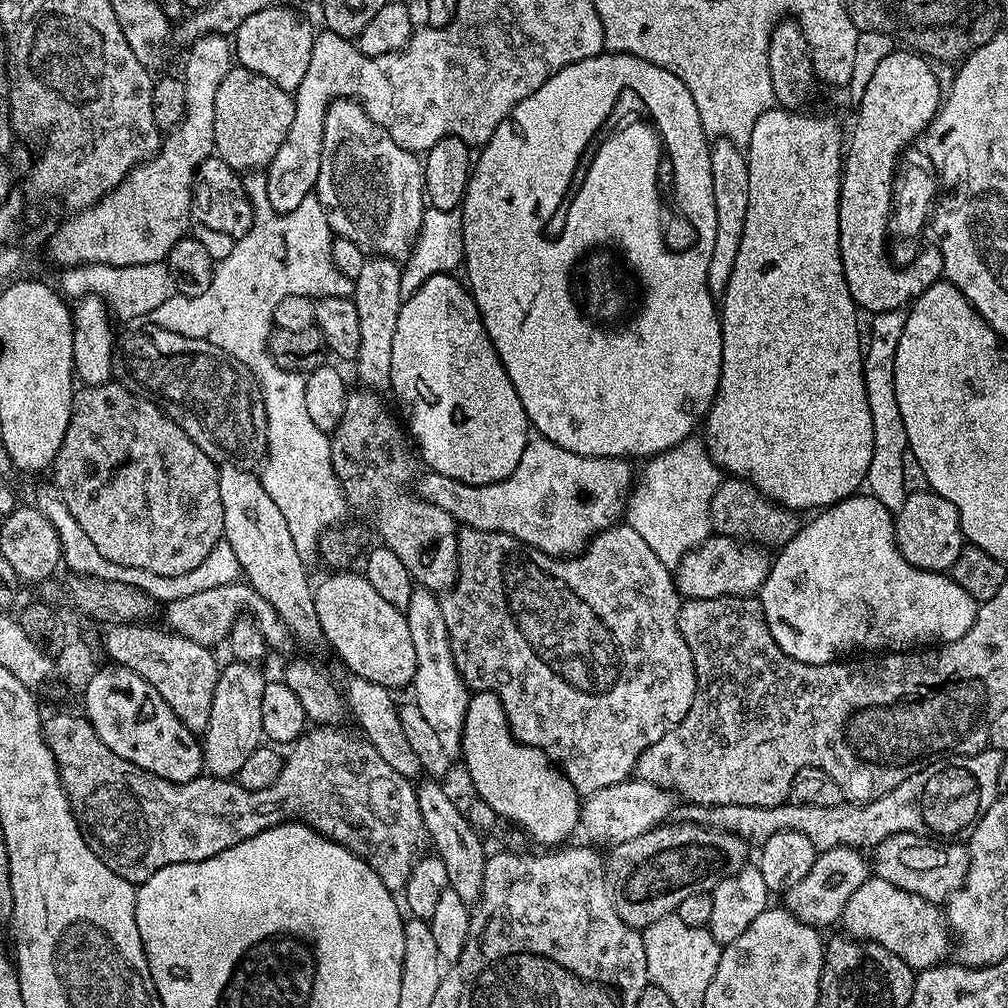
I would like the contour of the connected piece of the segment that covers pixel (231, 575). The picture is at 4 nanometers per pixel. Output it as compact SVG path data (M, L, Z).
M48 482L48 484L42 485L36 492L34 504L42 514L46 514L46 518L50 518L54 530L58 530L58 538L62 542L62 554L64 555L62 564L65 569L68 568L69 573L90 578L102 578L110 582L126 582L130 586L142 590L157 602L167 602L177 600L180 596L198 594L198 590L214 590L214 586L235 584L241 579L240 563L234 550L227 542L216 544L214 550L206 556L206 562L202 562L202 566L190 570L190 574L159 576L150 574L150 570L138 570L134 566L118 566L114 562L110 562L110 558L105 558L98 550L98 546L94 546L94 541L86 534L86 530L82 530L82 526L78 526L74 514L70 514L70 510L66 510L66 502L62 502L60 491L57 490L55 483Z

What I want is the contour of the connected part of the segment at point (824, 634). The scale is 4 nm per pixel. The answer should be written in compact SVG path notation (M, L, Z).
M853 494L844 500L839 500L837 504L829 504L827 508L817 511L813 516L816 517L809 524L808 521L801 523L798 534L794 534L794 538L790 538L790 542L786 542L784 547L775 553L768 569L766 582L758 593L764 617L770 626L770 634L774 634L774 642L778 642L778 646L782 646L782 650L786 654L790 654L790 658L807 664L831 664L837 658L843 657L840 656L843 652L852 652L855 648L869 648L872 651L869 653L872 654L880 654L885 650L889 653L907 653L909 650L916 650L921 646L936 646L954 642L958 638L962 638L962 634L966 634L966 630L970 630L970 626L974 626L978 601L970 598L970 594L966 594L966 590L962 590L962 586L958 586L958 582L954 582L951 575L943 572L927 572L906 562L906 558L900 553L900 547L896 545L893 513L889 512L886 506L882 506L882 502L878 502L878 498L874 498L870 494Z

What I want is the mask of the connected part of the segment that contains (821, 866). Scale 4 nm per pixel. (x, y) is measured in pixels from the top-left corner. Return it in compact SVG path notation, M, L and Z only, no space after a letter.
M842 847L826 850L817 855L814 866L810 866L810 874L806 874L802 882L798 882L798 886L790 886L790 890L783 893L782 904L804 923L811 924L817 930L824 930L827 924L832 924L835 920L837 923L843 917L846 902L850 902L850 894L854 894L854 890L858 890L858 886L862 886L868 879L870 879L870 864L861 849Z

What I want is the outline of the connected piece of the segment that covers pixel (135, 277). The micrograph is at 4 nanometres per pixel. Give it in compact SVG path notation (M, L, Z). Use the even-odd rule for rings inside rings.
M156 262L142 265L110 266L109 264L77 264L63 269L58 288L65 297L83 298L96 296L108 305L113 317L120 317L124 322L131 322L134 317L142 317L162 306L167 298L176 294L173 276L167 263Z

